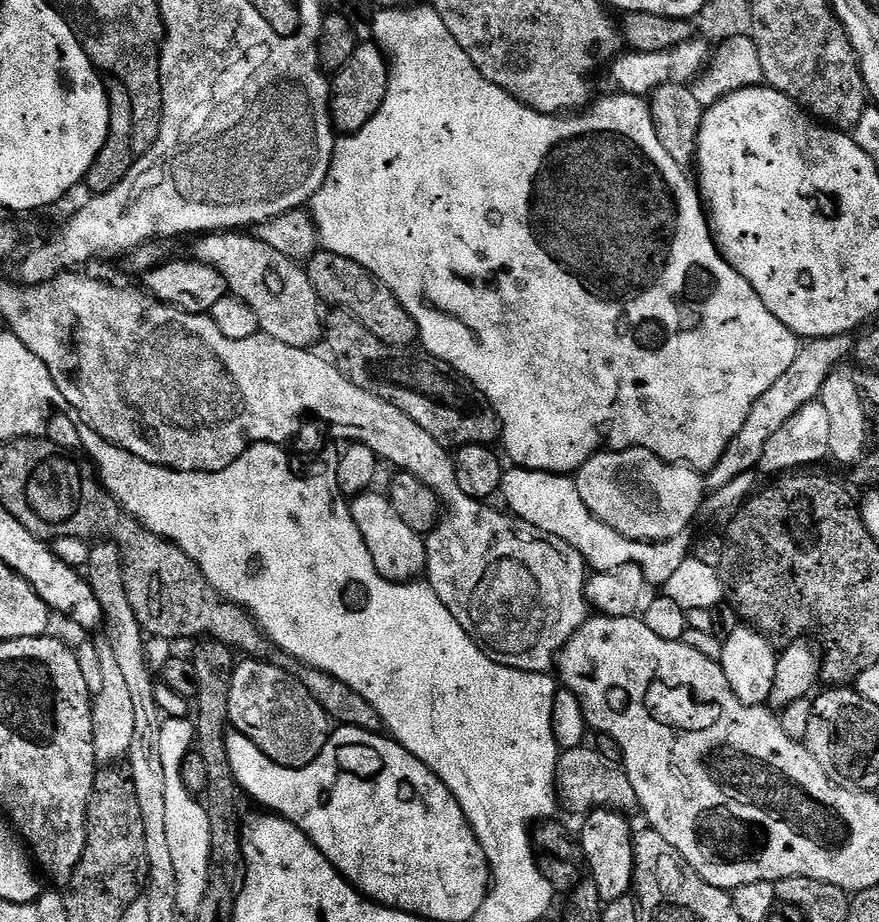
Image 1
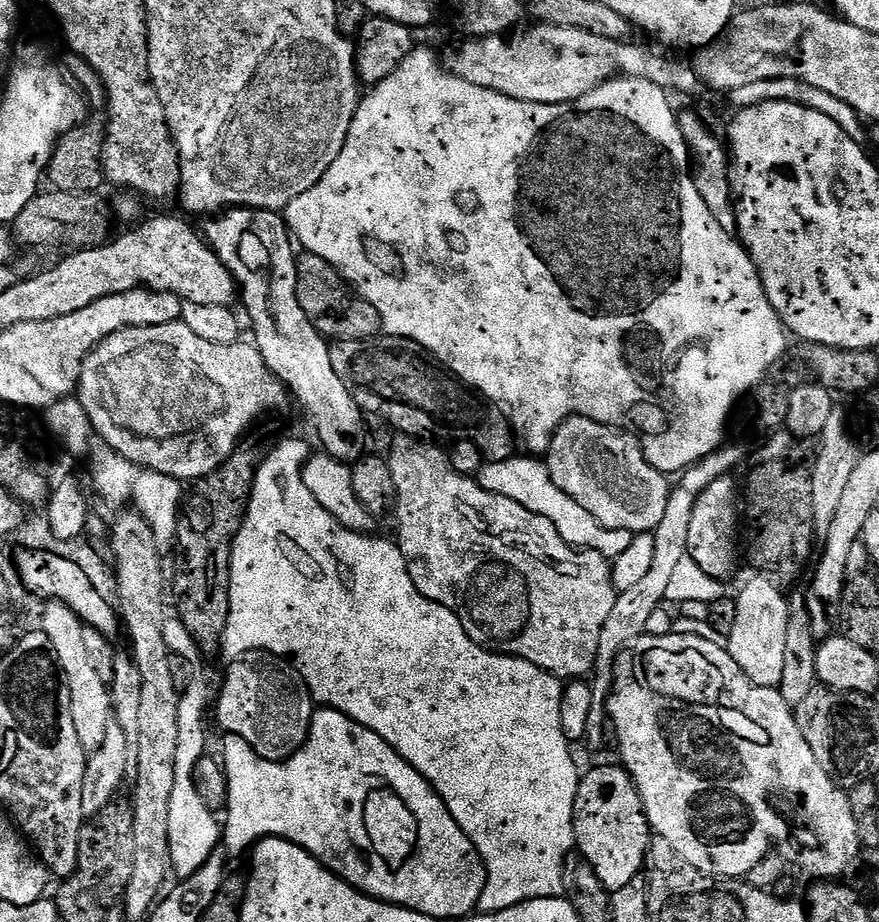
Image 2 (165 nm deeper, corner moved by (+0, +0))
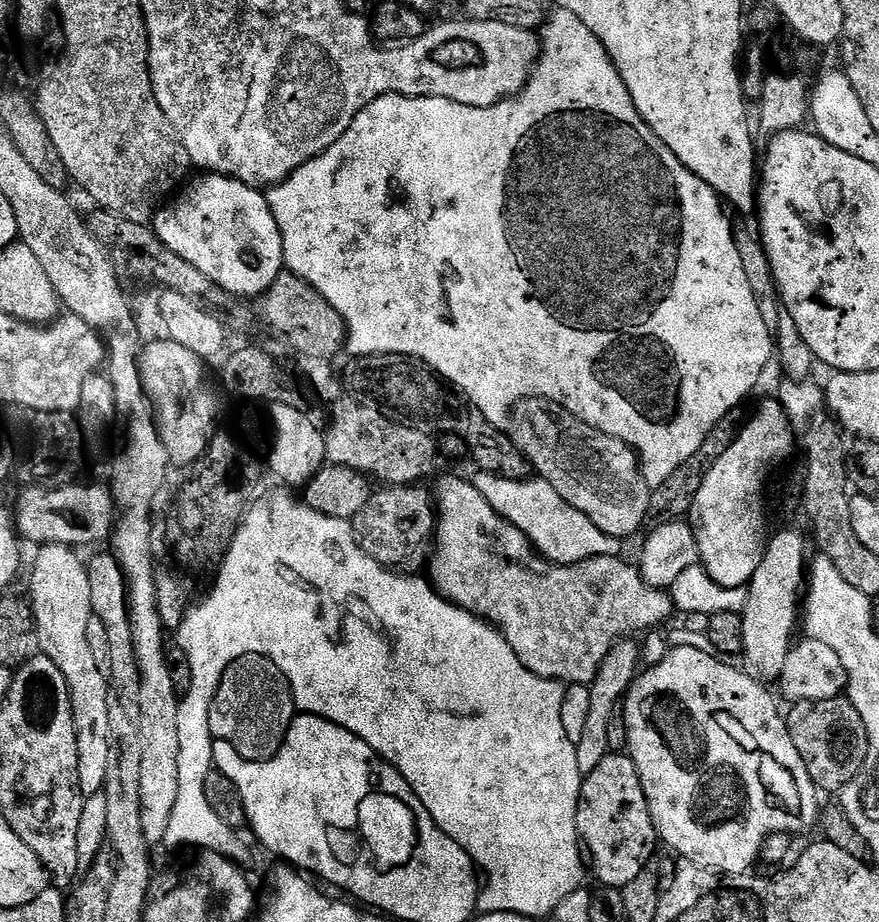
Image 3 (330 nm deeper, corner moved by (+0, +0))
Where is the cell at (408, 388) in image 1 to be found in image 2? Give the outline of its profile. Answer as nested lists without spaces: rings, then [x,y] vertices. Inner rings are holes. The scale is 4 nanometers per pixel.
[[[387,334],[370,340],[337,340],[330,347],[330,362],[361,410],[385,420],[397,433],[425,442],[472,440],[490,464],[512,459],[514,433],[502,410],[496,404],[476,405],[473,389],[433,363],[418,342]]]

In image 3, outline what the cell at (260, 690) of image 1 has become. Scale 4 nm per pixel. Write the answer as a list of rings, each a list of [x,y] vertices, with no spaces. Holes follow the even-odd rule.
[[[246,654],[224,671],[214,702],[208,707],[206,728],[215,739],[230,742],[247,760],[268,760],[284,744],[298,709],[286,674],[262,654]]]

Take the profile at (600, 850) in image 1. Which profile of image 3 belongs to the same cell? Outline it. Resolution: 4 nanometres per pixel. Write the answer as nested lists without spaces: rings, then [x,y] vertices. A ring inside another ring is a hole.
[[[610,754],[604,761],[590,773],[584,776],[584,784],[580,788],[580,805],[576,811],[576,830],[580,834],[583,847],[592,855],[592,864],[596,867],[596,876],[600,879],[599,883],[605,888],[619,888],[623,890],[627,884],[634,882],[634,878],[638,878],[638,874],[642,874],[642,870],[649,867],[653,863],[652,855],[656,852],[656,844],[658,845],[658,833],[656,831],[656,820],[652,817],[652,811],[648,805],[648,799],[644,793],[644,787],[642,786],[642,778],[638,774],[638,770],[634,766],[632,757],[627,754]]]

